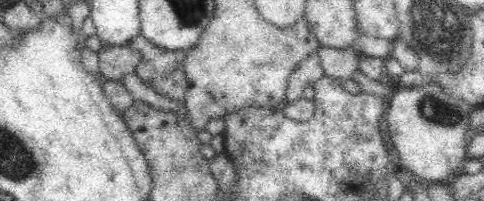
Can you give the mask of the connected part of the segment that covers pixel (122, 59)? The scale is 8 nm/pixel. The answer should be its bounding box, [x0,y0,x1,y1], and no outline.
[98,43,141,81]

